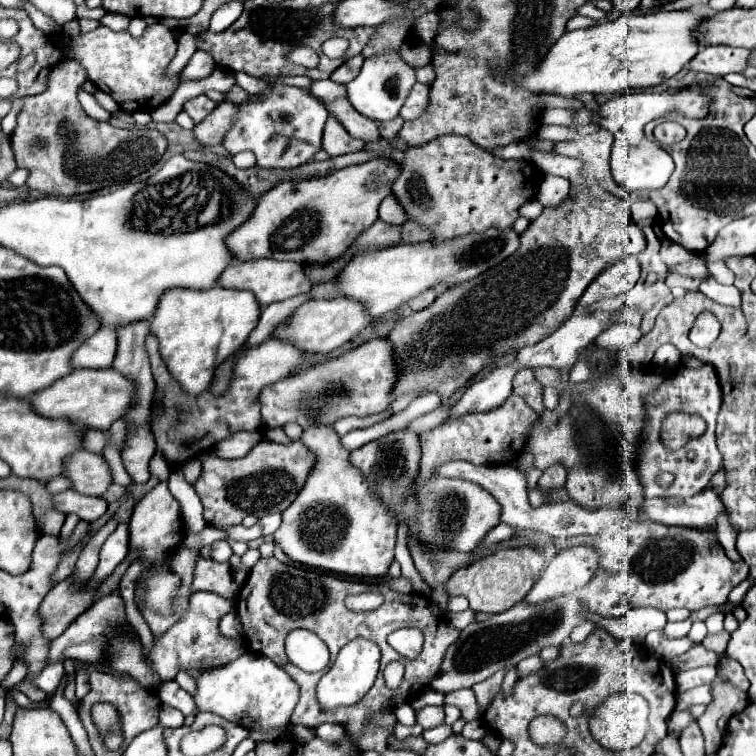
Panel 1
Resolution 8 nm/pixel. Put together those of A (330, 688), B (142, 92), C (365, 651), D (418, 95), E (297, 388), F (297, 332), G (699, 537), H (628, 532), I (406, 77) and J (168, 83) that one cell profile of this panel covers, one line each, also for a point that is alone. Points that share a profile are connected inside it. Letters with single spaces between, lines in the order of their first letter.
A C
B J
D
E
F
G H
I

